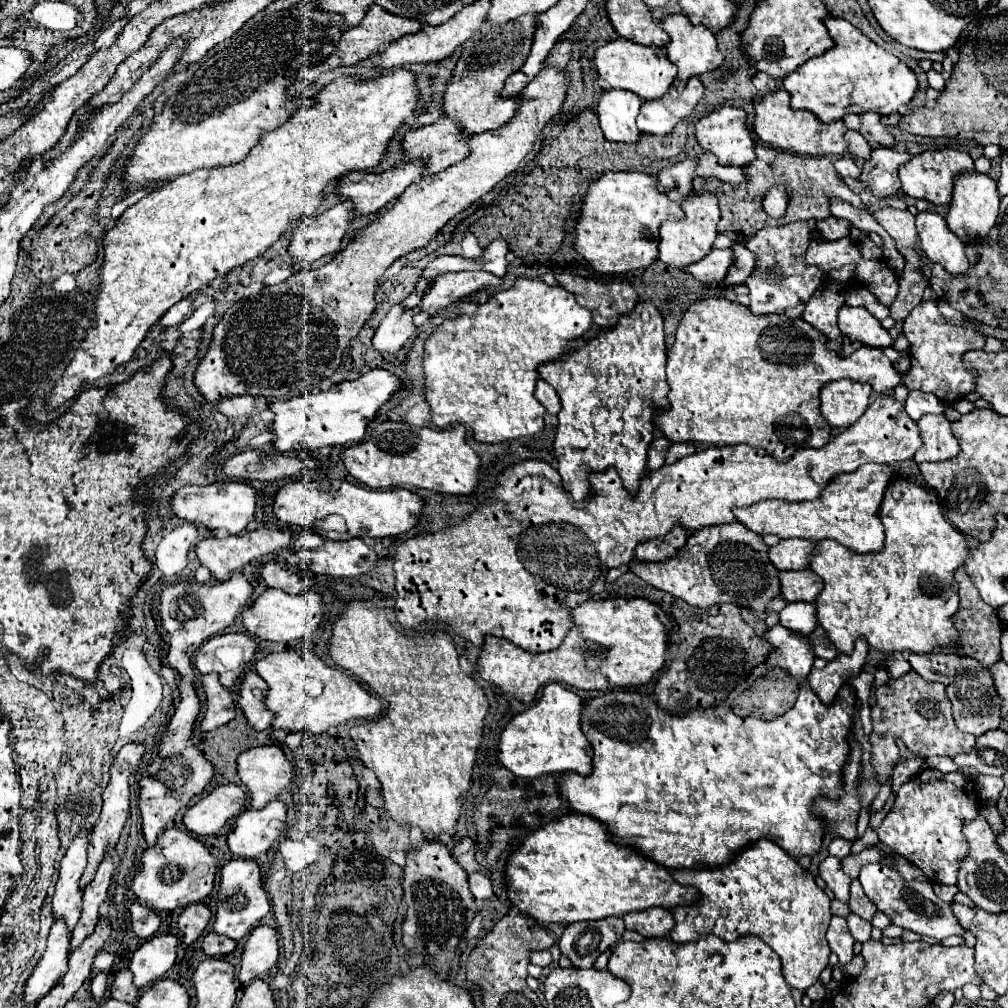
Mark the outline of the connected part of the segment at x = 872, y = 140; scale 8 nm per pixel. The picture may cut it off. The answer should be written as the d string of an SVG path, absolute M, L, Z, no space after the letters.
M850 113L842 121L848 129L862 133L872 147L892 147L894 145L894 139L888 133L888 129L880 123L878 113L860 113L860 115Z

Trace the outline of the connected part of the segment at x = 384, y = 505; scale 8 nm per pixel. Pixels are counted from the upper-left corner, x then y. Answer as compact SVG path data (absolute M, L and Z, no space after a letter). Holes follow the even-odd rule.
M290 481L288 485L280 487L274 497L274 515L290 525L298 525L310 531L316 531L324 539L352 539L352 537L392 537L410 531L420 517L424 501L416 493L406 489L392 489L392 491L372 491L368 487L360 487L346 481ZM328 515L340 515L346 521L346 531L324 531L320 529L318 521L326 519Z

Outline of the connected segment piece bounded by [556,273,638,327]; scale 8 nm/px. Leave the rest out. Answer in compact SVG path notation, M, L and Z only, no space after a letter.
M570 273L556 275L556 281L576 295L576 301L592 313L592 321L598 327L616 325L618 317L630 313L638 301L634 287L626 281L598 283Z

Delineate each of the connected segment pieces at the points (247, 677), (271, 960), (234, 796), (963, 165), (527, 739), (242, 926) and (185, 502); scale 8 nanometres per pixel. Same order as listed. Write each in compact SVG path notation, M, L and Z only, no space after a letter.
M254 671L244 673L238 703L240 703L248 723L258 731L268 729L272 723L272 717L274 717L274 713L268 711L266 703L264 703L266 691L268 691L268 685L258 673L254 673Z
M256 927L244 945L242 965L238 971L238 981L250 985L256 977L266 975L278 961L278 935L272 927Z
M222 785L192 805L184 817L184 827L200 837L214 835L228 819L240 815L246 803L246 789L242 785Z
M940 149L940 151L924 151L920 155L914 155L908 163L900 165L898 177L902 183L902 193L914 199L926 199L934 205L948 205L952 199L952 181L956 179L956 173L962 169L974 169L974 161L968 153L956 151L956 149Z
M546 685L540 699L518 713L502 731L498 743L498 763L518 777L540 777L544 773L576 771L588 775L592 769L592 751L580 729L582 699L564 685Z
M232 859L220 869L220 889L216 895L216 915L214 915L214 931L218 935L226 935L234 941L240 941L248 935L252 927L270 911L270 903L266 891L262 889L260 867L256 861L248 859Z
M218 481L206 487L184 485L174 493L170 501L170 511L174 517L188 523L204 525L210 531L226 529L230 535L240 535L246 529L246 525L254 519L254 509L256 509L256 493L248 483L242 481Z

